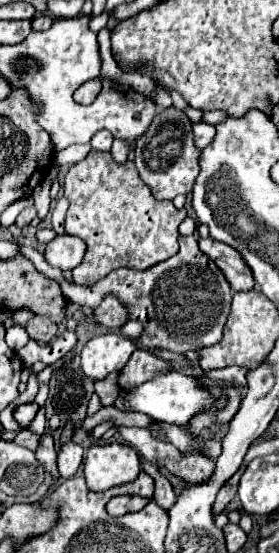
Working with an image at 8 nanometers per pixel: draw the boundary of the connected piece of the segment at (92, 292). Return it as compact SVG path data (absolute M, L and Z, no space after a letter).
M181 236L179 246L181 248L175 256L159 262L157 266L151 266L149 270L139 272L139 270L119 268L119 270L113 270L107 278L91 286L79 286L79 284L67 282L61 276L61 270L49 266L43 254L39 254L31 246L19 246L19 252L27 256L41 274L57 280L61 284L63 296L69 302L85 308L93 308L93 306L99 306L105 294L117 294L117 298L121 298L121 302L129 306L129 316L133 320L139 320L145 326L143 336L137 340L141 346L165 348L177 354L185 354L189 350L213 346L221 340L233 290L225 280L223 272L217 268L217 264L209 260L205 254L201 254L195 236Z

